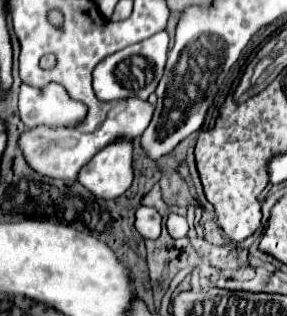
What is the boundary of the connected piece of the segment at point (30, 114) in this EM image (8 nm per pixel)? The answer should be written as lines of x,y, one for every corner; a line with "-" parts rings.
21,84
19,116
25,128
33,128
37,124
73,126
81,122
85,114
87,114
85,104
71,100
63,86
59,84
49,84
45,88

